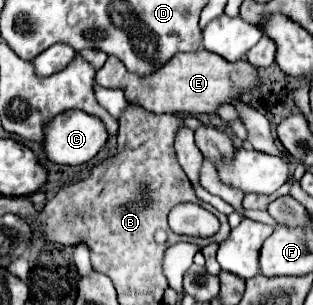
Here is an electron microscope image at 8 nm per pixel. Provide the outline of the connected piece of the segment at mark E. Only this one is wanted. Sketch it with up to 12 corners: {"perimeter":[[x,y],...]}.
{"perimeter":[[208,50],[172,56],[150,76],[116,56],[104,88],[156,114],[214,114],[258,84],[246,60]]}

